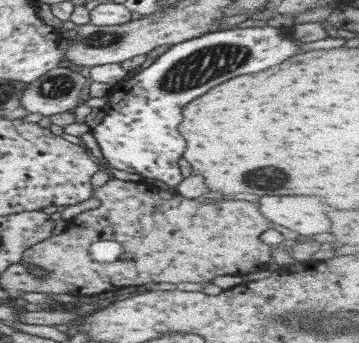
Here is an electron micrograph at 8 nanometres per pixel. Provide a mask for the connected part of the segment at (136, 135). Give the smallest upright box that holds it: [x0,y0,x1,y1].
[89,26,299,187]

